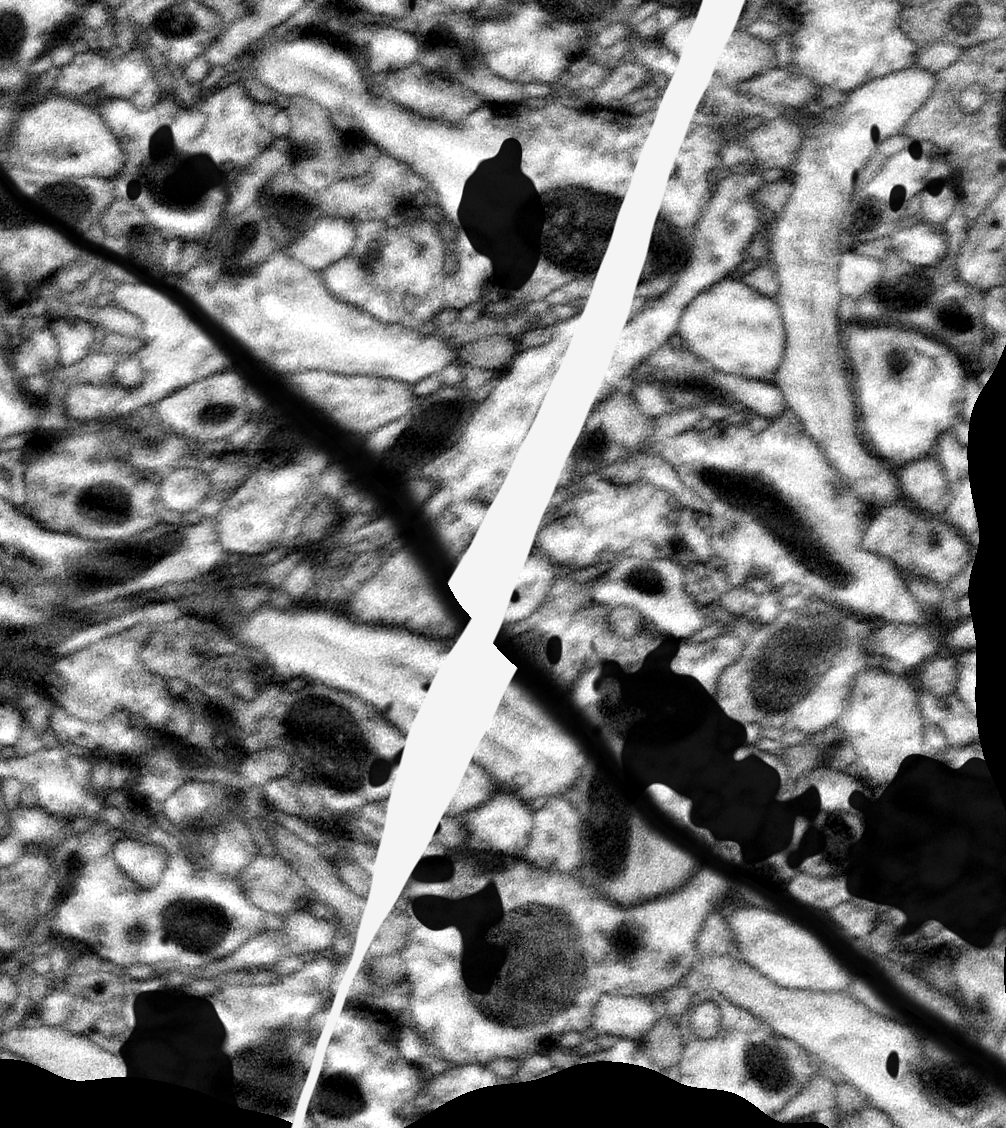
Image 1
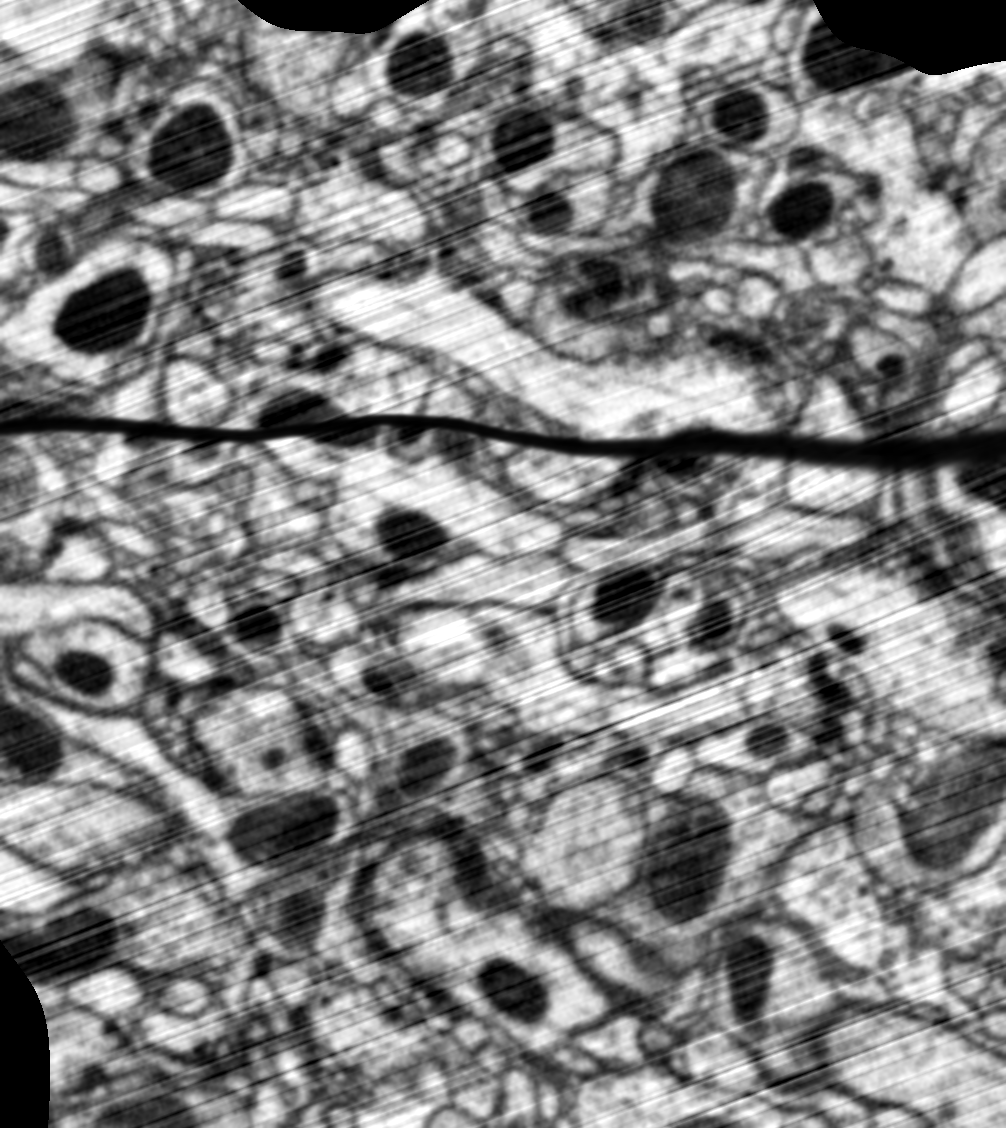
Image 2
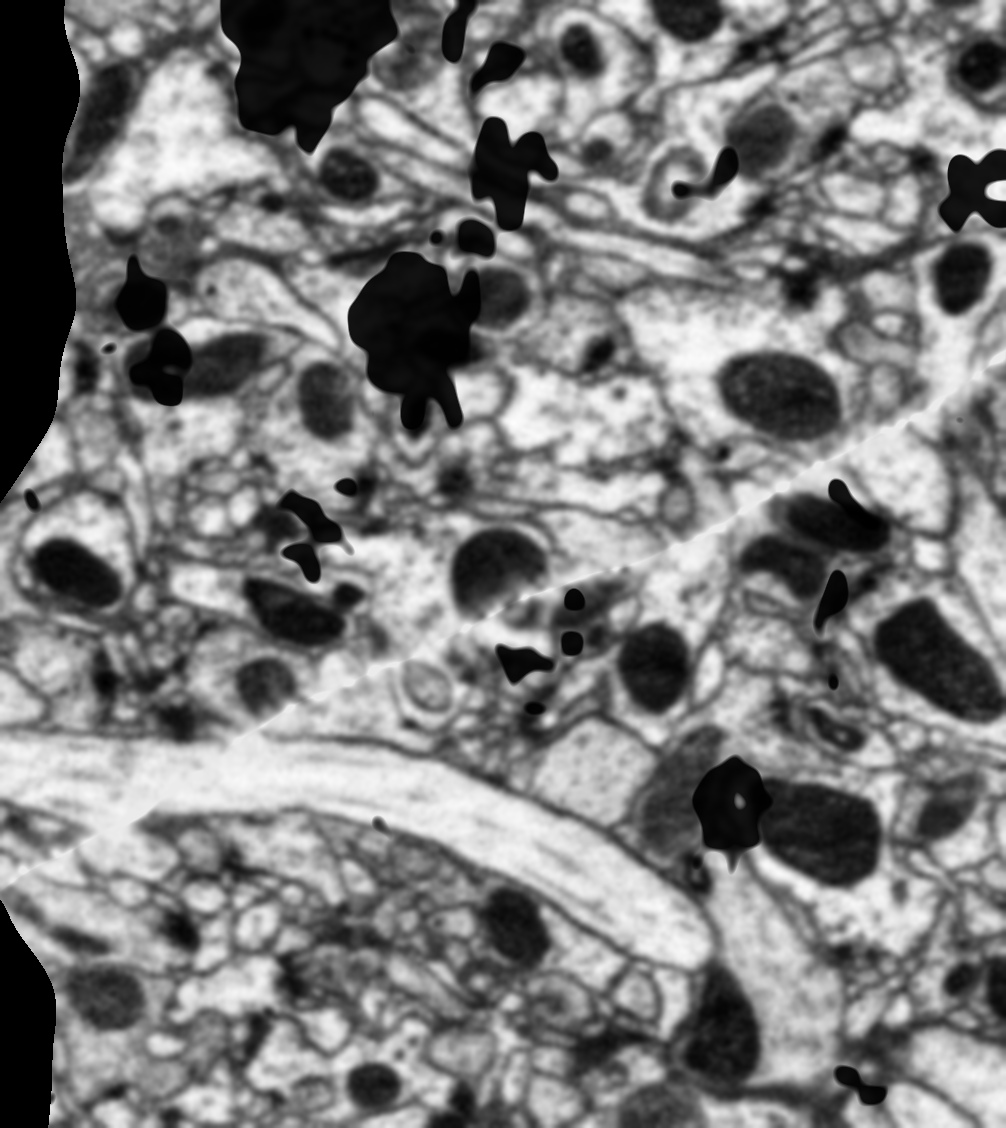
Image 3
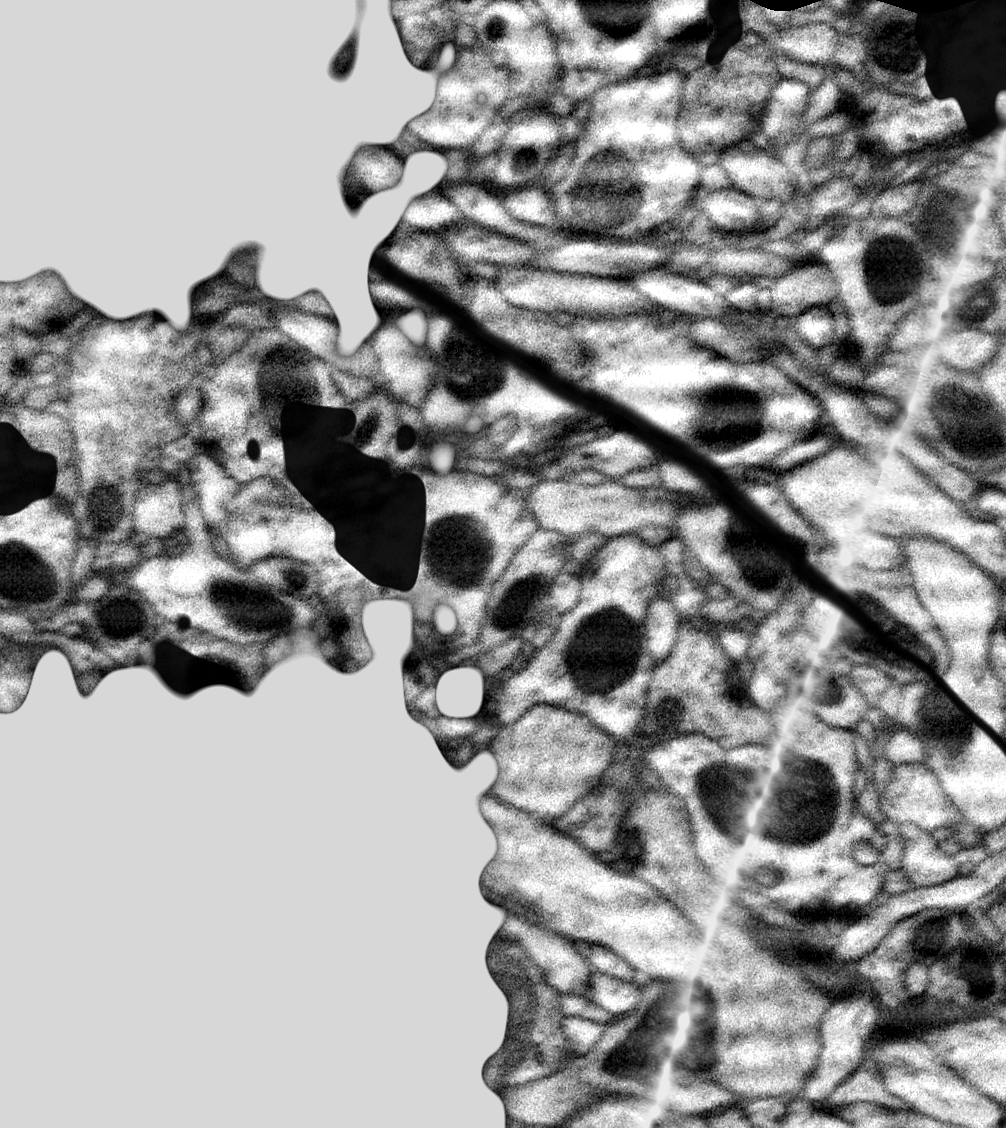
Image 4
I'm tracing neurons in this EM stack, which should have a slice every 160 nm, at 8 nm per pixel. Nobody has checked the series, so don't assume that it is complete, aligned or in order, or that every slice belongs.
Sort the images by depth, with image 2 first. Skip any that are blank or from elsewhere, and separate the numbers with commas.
2, 1, 3, 4

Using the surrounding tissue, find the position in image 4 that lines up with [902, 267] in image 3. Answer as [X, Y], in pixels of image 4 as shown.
[835, 257]

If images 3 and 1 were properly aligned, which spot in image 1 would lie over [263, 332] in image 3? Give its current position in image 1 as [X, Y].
[83, 189]

